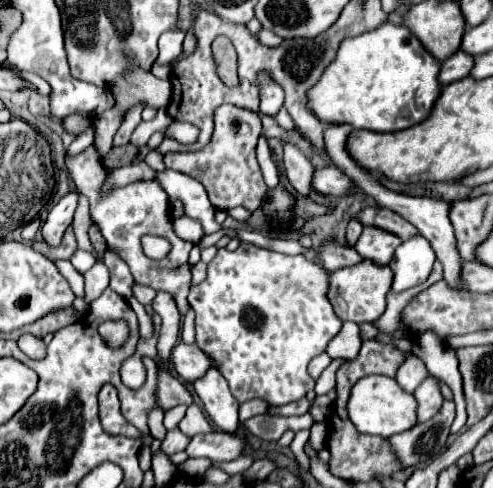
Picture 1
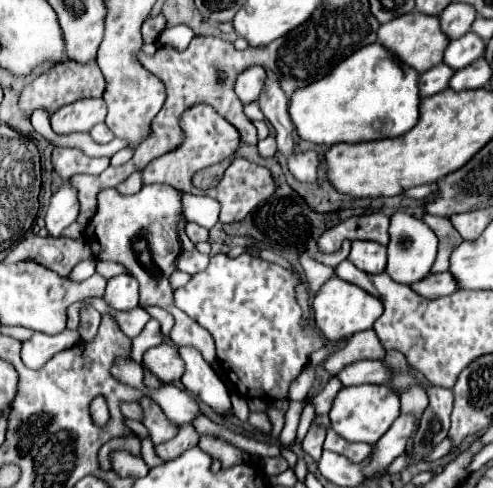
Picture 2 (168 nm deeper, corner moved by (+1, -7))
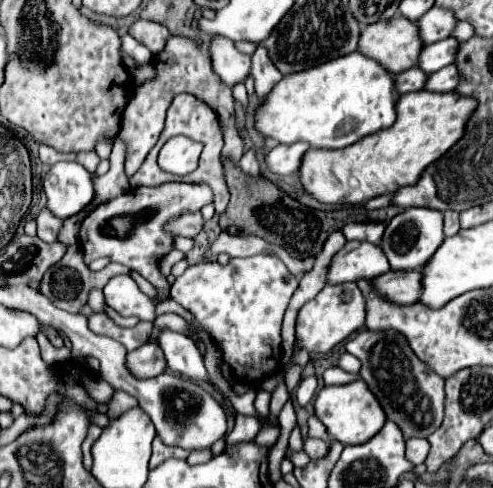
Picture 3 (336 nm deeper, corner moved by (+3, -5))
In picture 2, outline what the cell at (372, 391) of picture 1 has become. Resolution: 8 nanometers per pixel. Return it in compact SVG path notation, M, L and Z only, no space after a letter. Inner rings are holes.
M357 385L357 387L343 387L339 395L333 399L329 421L337 435L347 441L361 441L361 443L377 443L391 423L399 417L399 395L389 389L387 385Z

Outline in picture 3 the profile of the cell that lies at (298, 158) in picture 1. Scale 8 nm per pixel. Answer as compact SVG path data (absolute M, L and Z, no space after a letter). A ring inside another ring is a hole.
M257 47L253 53L253 65L251 65L251 75L255 79L255 93L259 99L267 97L271 89L283 79L283 75L271 65L271 59L267 57L267 49Z

